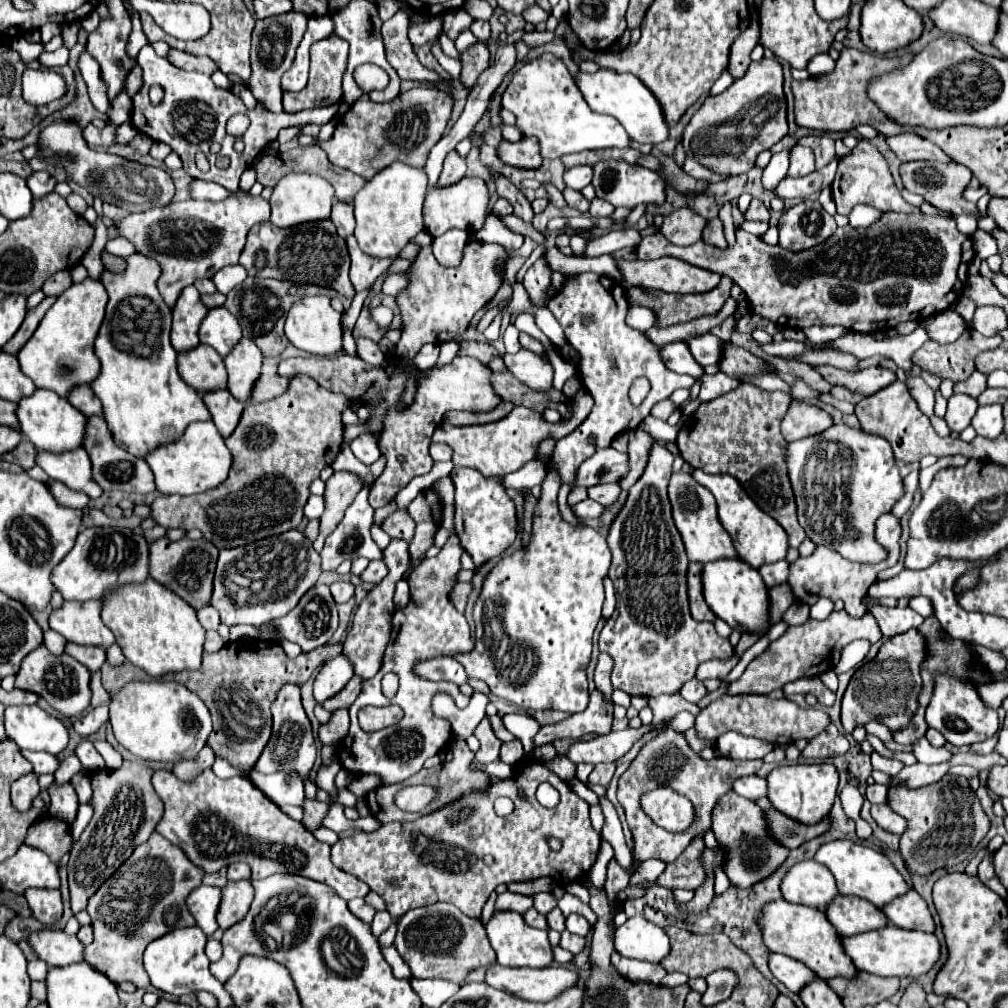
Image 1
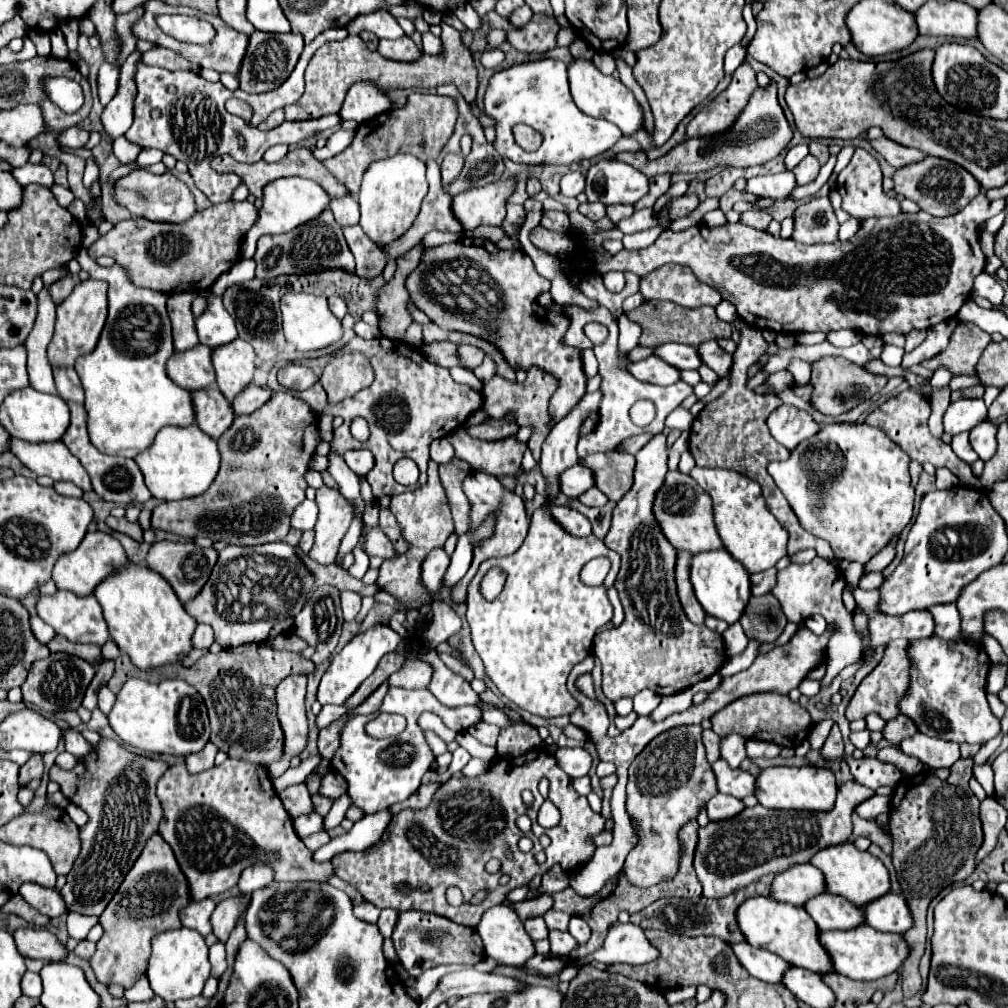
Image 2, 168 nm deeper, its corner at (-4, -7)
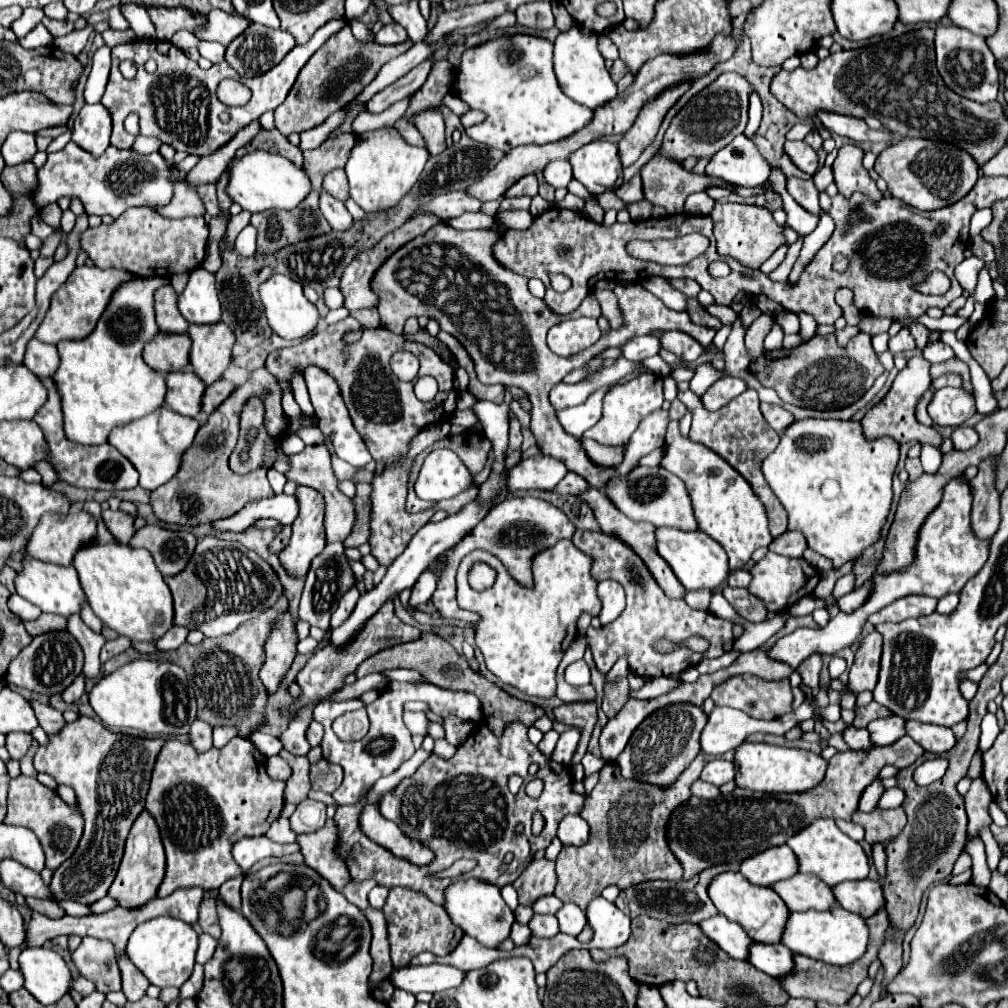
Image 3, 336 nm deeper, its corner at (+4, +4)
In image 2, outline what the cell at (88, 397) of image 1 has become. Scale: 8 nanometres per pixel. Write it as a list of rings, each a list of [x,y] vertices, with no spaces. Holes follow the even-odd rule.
[[[52,369],[54,373],[54,381],[56,381],[56,389],[58,393],[74,403],[84,403],[84,391],[80,385],[80,379],[76,375],[74,369]]]

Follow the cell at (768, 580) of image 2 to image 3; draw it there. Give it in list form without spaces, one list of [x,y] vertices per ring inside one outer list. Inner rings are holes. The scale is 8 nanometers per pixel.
[[[734,570],[730,576],[728,576],[728,584],[730,586],[748,586],[752,580],[750,572],[748,570]]]

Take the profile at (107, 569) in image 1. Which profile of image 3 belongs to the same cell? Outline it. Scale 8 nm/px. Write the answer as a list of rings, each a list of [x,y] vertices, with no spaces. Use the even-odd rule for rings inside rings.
[[[84,510],[76,512],[76,514],[68,514],[64,518],[54,516],[54,514],[46,514],[40,520],[40,526],[36,526],[36,530],[34,530],[34,534],[28,542],[26,554],[40,560],[40,562],[46,562],[46,564],[72,566],[76,552],[80,548],[84,548],[86,544],[90,544],[94,538],[96,538],[96,520],[94,520],[92,514],[88,514]]]

